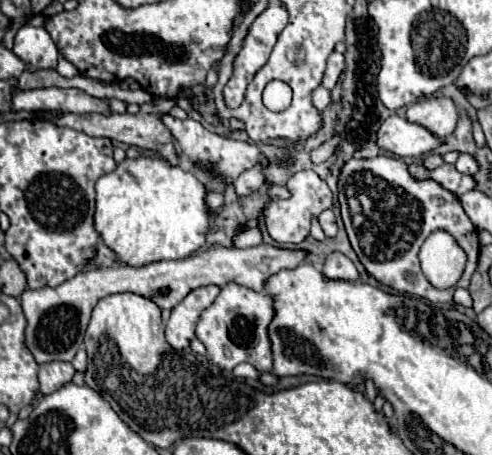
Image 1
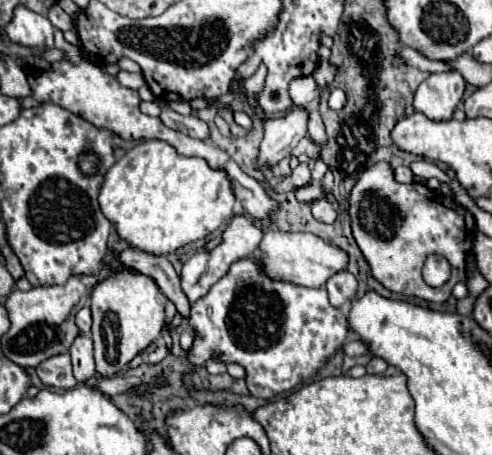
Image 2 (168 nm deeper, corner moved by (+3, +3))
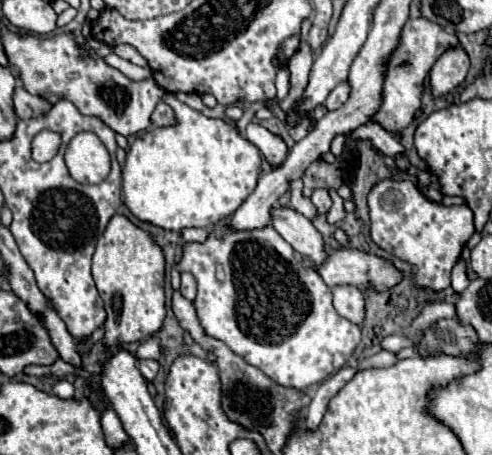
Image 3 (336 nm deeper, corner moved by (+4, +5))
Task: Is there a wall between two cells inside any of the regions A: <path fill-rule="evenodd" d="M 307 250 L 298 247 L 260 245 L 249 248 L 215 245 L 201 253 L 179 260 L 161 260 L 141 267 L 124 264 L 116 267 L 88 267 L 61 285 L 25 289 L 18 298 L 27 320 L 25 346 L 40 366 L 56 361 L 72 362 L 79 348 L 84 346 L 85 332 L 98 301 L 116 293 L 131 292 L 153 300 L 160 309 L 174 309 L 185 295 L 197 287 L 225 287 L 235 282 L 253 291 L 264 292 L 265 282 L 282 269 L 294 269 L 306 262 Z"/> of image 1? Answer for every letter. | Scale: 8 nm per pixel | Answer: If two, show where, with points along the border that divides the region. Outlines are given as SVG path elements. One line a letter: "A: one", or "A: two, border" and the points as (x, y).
A: one

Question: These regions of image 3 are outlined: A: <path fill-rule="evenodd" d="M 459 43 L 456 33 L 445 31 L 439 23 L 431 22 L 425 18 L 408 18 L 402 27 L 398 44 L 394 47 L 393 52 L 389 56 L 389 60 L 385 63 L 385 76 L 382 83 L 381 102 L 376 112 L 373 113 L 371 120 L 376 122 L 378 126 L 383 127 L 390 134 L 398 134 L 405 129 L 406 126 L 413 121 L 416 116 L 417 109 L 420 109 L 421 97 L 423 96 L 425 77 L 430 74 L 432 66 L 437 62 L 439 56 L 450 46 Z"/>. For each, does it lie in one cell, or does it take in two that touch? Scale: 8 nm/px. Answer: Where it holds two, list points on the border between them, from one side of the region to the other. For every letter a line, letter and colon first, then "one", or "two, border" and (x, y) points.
A: one

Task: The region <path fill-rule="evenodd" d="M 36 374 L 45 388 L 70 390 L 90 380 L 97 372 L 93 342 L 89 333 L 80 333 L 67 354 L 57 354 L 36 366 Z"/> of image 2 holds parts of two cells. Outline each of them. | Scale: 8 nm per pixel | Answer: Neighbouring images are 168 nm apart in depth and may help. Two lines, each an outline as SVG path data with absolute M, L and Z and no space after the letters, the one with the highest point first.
M80 333L70 346L74 378L79 384L90 380L97 372L93 358L93 342L89 333Z
M70 353L52 356L48 361L38 364L35 371L48 389L70 390L79 385L78 380L74 378Z

